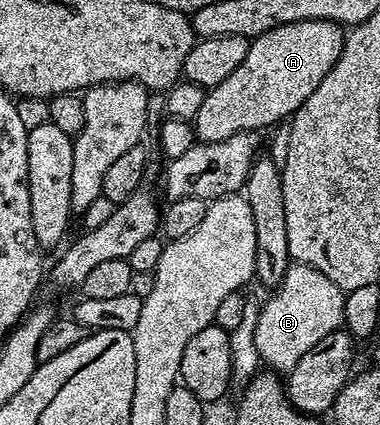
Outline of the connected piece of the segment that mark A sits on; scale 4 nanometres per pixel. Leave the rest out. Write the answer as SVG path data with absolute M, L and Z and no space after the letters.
M331 20L293 22L254 37L245 62L225 82L206 89L201 110L197 110L193 121L196 137L205 144L225 142L233 134L258 133L259 128L294 116L305 98L321 86L321 78L333 70L344 39L344 29Z

